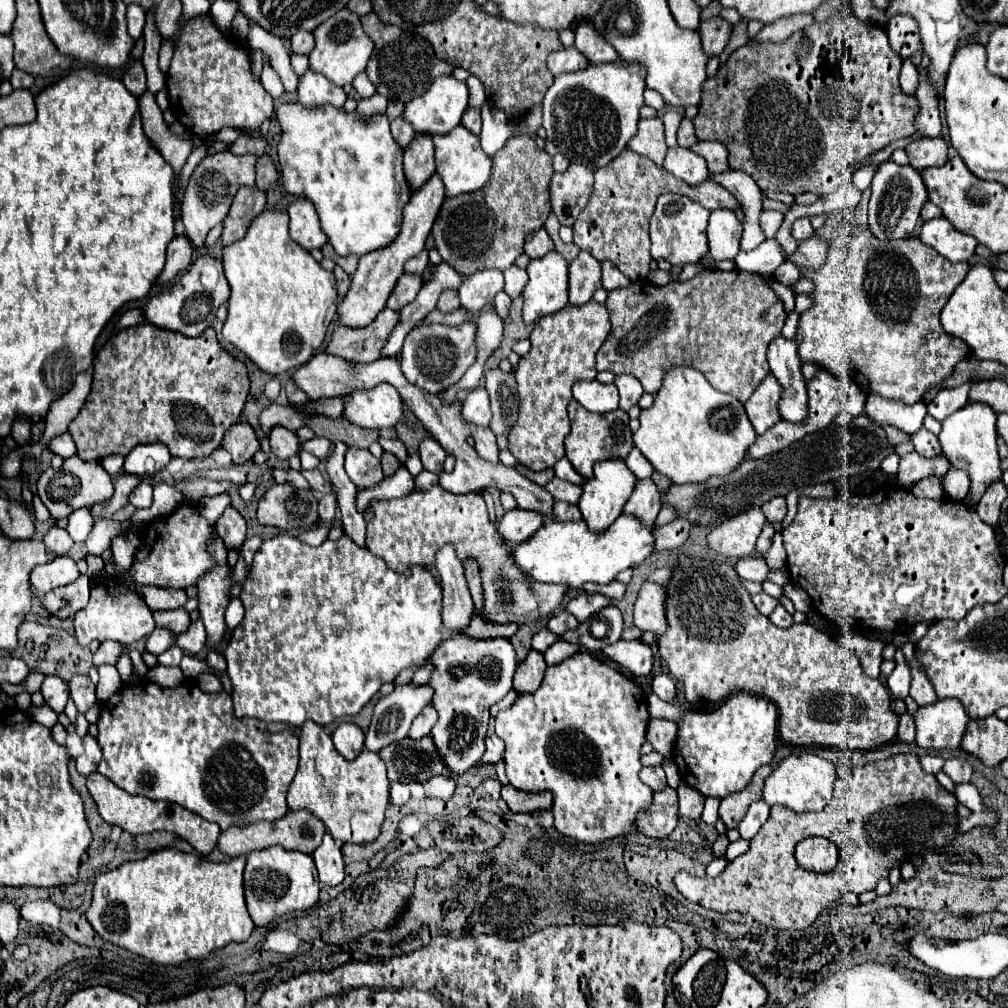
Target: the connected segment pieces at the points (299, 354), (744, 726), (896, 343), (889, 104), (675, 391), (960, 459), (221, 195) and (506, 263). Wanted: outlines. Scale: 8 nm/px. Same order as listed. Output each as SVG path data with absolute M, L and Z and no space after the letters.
M263 211L249 227L247 235L223 249L225 277L231 285L229 315L223 325L223 337L245 353L261 371L279 375L301 367L323 345L327 329L337 315L335 275L325 271L309 251L289 239L289 215L281 211Z
M733 693L717 711L689 711L677 733L673 759L683 781L705 797L727 797L743 791L753 773L769 765L777 747L777 707L757 695Z
M845 223L841 229L833 231L827 243L827 257L819 269L809 269L803 265L797 267L801 277L811 279L815 285L809 293L813 307L801 313L795 335L801 361L817 363L833 375L841 375L847 369L857 369L853 379L867 393L877 393L903 405L925 401L927 393L933 387L941 387L961 359L971 357L967 343L945 333L939 323L939 313L955 287L965 279L969 263L949 263L945 257L937 255L937 251L923 245L917 237L881 243L869 227L851 227Z
M837 11L825 23L813 23L811 27L791 35L781 45L775 45L775 43L757 43L757 45L747 43L741 49L737 49L723 67L719 67L715 77L707 79L705 97L699 105L697 117L693 119L697 139L709 139L709 141L723 143L729 151L729 167L745 171L747 175L751 175L761 189L771 189L771 191L779 189L779 191L785 191L785 193L791 193L791 195L797 195L797 193L823 195L823 193L827 193L823 187L827 187L827 185L837 187L837 183L845 183L851 175L851 167L855 167L857 161L863 161L871 153L883 149L885 145L915 133L913 115L917 111L917 101L915 101L915 97L903 95L901 89L899 89L901 63L903 63L903 59L891 49L885 29L883 27L873 27L873 23L861 23L853 15L853 11Z
M675 367L665 375L651 409L641 411L641 427L633 435L635 447L653 469L671 483L703 483L711 477L729 475L747 455L757 435L743 405L729 393L721 393L693 367Z
M967 403L961 411L953 413L943 421L939 441L949 463L957 469L967 471L971 477L969 499L965 499L965 507L969 509L969 513L975 513L985 489L993 481L1001 479L1001 459L997 453L997 413L989 409L985 403Z
M223 151L223 153L207 155L195 167L193 175L189 177L183 207L181 207L185 235L191 239L191 243L195 247L203 247L207 233L215 225L223 223L237 189L255 185L255 161L257 161L257 157L253 157L253 155L233 155L231 151Z
M515 135L491 161L489 183L481 191L445 199L431 229L441 259L463 275L511 267L515 259L523 255L525 235L541 229L551 213L549 183L555 171L549 155L537 149L535 139Z

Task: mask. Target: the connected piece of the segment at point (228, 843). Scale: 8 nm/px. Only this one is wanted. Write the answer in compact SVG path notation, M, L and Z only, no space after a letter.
M289 811L285 817L281 817L277 821L261 821L261 823L247 825L247 827L231 827L231 829L221 833L217 847L229 857L247 855L249 851L257 851L257 849L265 849L265 847L273 847L273 845L281 845L289 851L313 853L315 847L321 845L321 839L323 839L325 831L327 831L325 825L313 813L309 813L309 811Z

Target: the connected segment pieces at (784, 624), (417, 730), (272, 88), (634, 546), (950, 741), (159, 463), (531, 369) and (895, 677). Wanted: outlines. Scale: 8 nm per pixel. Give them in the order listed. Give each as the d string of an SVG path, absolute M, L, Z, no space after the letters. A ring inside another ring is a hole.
M777 605L777 607L775 607L775 611L769 615L769 619L771 619L777 627L781 627L781 629L787 629L787 627L791 627L791 625L793 625L793 617L785 611L785 607L783 607L783 605Z
M427 705L419 717L413 721L411 729L409 729L409 737L411 739L421 739L425 735L429 735L429 731L433 729L433 723L437 723L437 711L433 705Z
M265 65L265 67L263 67L261 83L263 83L265 91L267 91L273 99L278 99L284 93L283 85L281 85L279 77L275 75L275 71L271 69L271 65Z
M621 515L603 535L589 531L581 519L577 523L553 523L543 525L527 541L513 545L505 543L513 563L525 577L537 583L557 583L569 589L581 589L585 583L611 583L615 575L627 567L641 563L653 551L653 529L643 527L635 517Z
M943 699L929 707L919 707L915 715L917 725L917 745L929 747L929 749L957 749L961 747L961 739L965 735L965 727L969 727L969 713L965 707L961 707L961 701L957 699Z
M151 443L151 445L137 445L131 449L131 453L125 457L123 469L129 475L137 477L151 477L165 469L171 455L169 449L163 443Z
M589 301L581 307L565 307L553 315L545 315L535 325L529 341L529 355L521 357L515 379L519 385L519 419L509 431L509 449L533 471L545 471L565 457L563 441L569 435L567 405L571 397L571 385L579 379L595 379L595 355L609 335L609 313L605 305Z
M897 661L897 667L895 671L889 675L887 679L887 685L891 689L891 693L897 697L897 699L905 699L909 695L909 687L911 687L911 667L907 665L907 661Z

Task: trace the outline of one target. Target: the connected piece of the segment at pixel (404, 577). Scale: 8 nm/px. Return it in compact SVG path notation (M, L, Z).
M277 535L269 541L263 541L261 549L253 559L253 569L243 583L241 601L245 607L245 617L241 625L233 629L233 637L225 649L227 659L227 673L233 683L233 705L237 717L255 717L263 723L289 723L301 727L307 719L313 719L317 725L327 725L345 715L357 715L371 697L381 689L381 685L391 683L403 669L421 667L433 655L437 643L443 641L443 623L441 623L441 607L443 607L443 587L437 577L433 577L423 567L409 567L409 573L397 573L387 567L379 557L375 557L367 547L359 547L351 537L343 535L337 541L325 541L319 547L301 545L295 537Z

